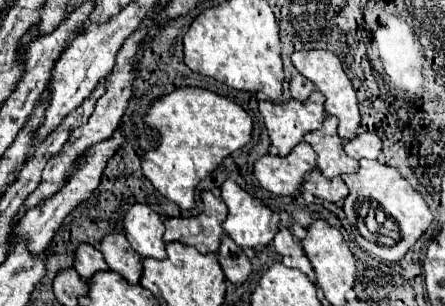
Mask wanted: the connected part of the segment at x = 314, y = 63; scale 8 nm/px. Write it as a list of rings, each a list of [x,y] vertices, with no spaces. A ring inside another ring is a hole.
[[[308,50],[308,52],[294,52],[292,54],[292,64],[294,68],[306,76],[308,80],[314,82],[314,86],[326,96],[326,112],[338,118],[338,134],[342,140],[352,140],[356,136],[356,130],[360,126],[360,112],[358,112],[358,102],[356,94],[352,90],[352,84],[342,68],[342,62],[336,54],[328,50]]]

